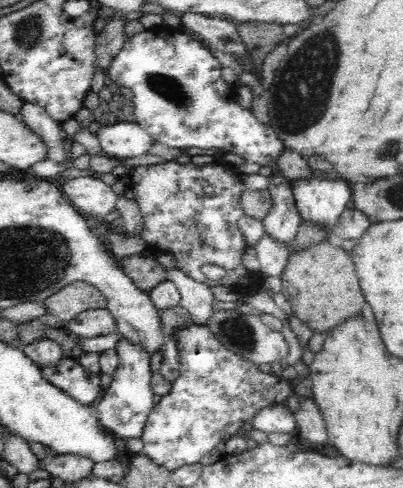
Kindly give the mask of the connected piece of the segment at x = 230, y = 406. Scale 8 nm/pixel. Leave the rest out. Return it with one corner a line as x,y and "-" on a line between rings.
195,323
189,327
175,326
172,334
175,333
177,333
179,377
172,381
172,390
153,406
148,415
141,437
144,447
140,452
169,472
184,465
199,463
201,457
211,453
223,439
237,435
239,429
244,426
250,427
259,409
273,405
283,406
283,402
294,393
291,380
272,375
270,372
265,373
259,368
259,364
227,349
208,326
197,326

